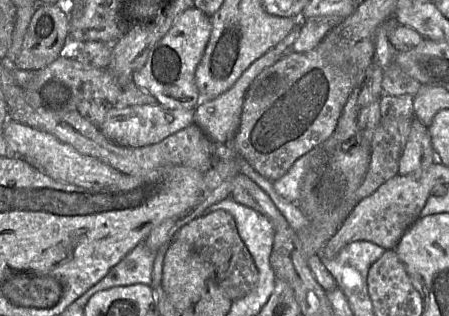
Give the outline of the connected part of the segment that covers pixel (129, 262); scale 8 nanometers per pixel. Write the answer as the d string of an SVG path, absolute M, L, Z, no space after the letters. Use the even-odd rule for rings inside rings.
M142 242L138 244L121 262L92 287L92 296L102 290L115 286L146 284L151 286L155 253Z

